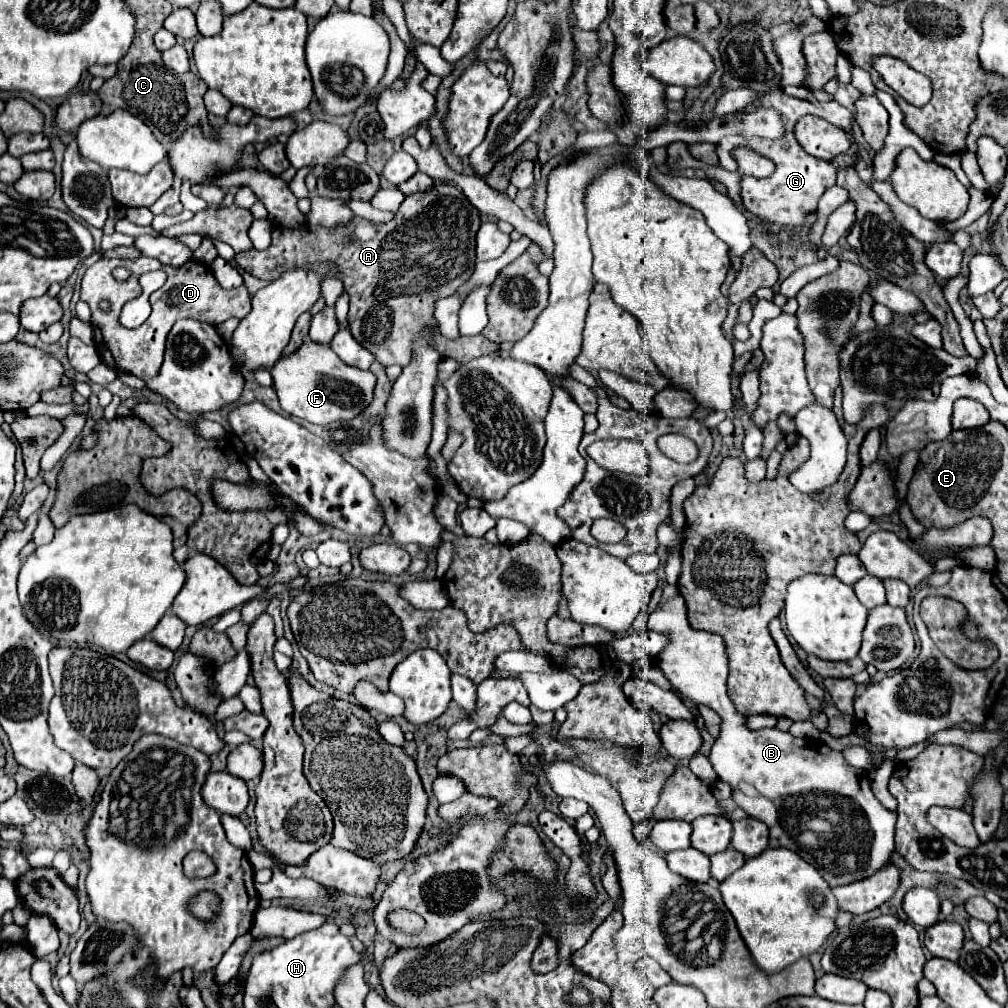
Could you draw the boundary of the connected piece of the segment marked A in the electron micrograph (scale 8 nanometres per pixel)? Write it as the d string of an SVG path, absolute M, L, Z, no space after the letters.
M437 182L431 190L407 196L397 216L383 226L355 216L349 226L337 226L333 230L313 230L309 226L299 230L275 228L273 242L267 250L247 250L235 256L235 262L247 274L265 282L273 282L291 266L335 262L339 274L343 274L341 280L351 302L349 330L383 366L407 366L411 362L413 342L427 326L433 330L435 350L463 364L485 354L497 354L499 346L483 334L459 336L457 340L443 338L437 330L433 304L443 296L451 296L469 280L475 266L475 234L479 226L479 210L467 200L463 190Z

